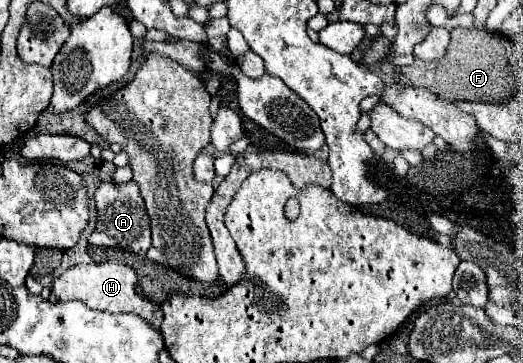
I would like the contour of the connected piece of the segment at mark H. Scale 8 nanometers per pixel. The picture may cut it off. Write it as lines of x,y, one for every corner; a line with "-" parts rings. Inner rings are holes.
104,262
104,264
76,264
68,268
62,276
58,276
52,284
52,292
58,296
60,302
66,300
82,300
86,306
94,306
98,310
106,312
132,312
144,316
152,326
160,328
160,306
144,300
136,294
136,274
130,266
126,264
114,264
114,262

